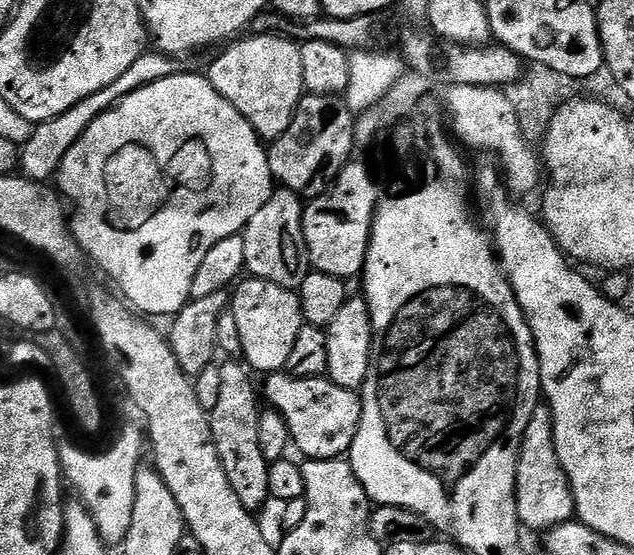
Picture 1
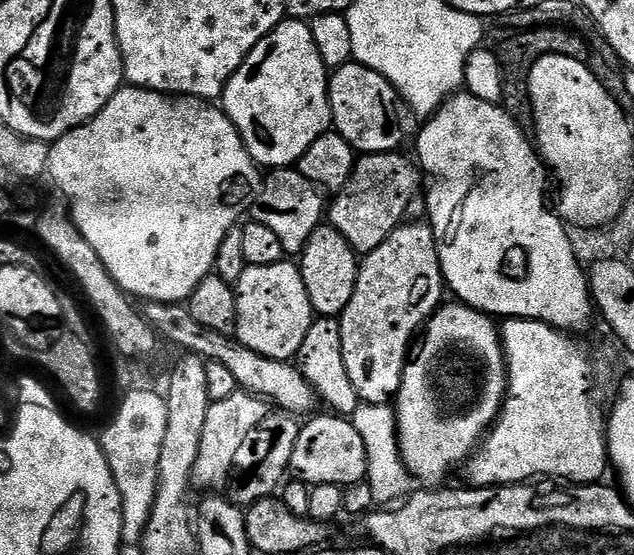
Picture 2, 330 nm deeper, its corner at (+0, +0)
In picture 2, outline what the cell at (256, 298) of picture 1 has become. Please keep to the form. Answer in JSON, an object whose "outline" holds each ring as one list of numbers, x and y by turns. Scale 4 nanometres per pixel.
{"outline":[[281,262,270,266,246,267,242,278,234,285,236,293,235,339,245,348,267,360,291,361,310,330,314,313,306,282,295,263]]}

